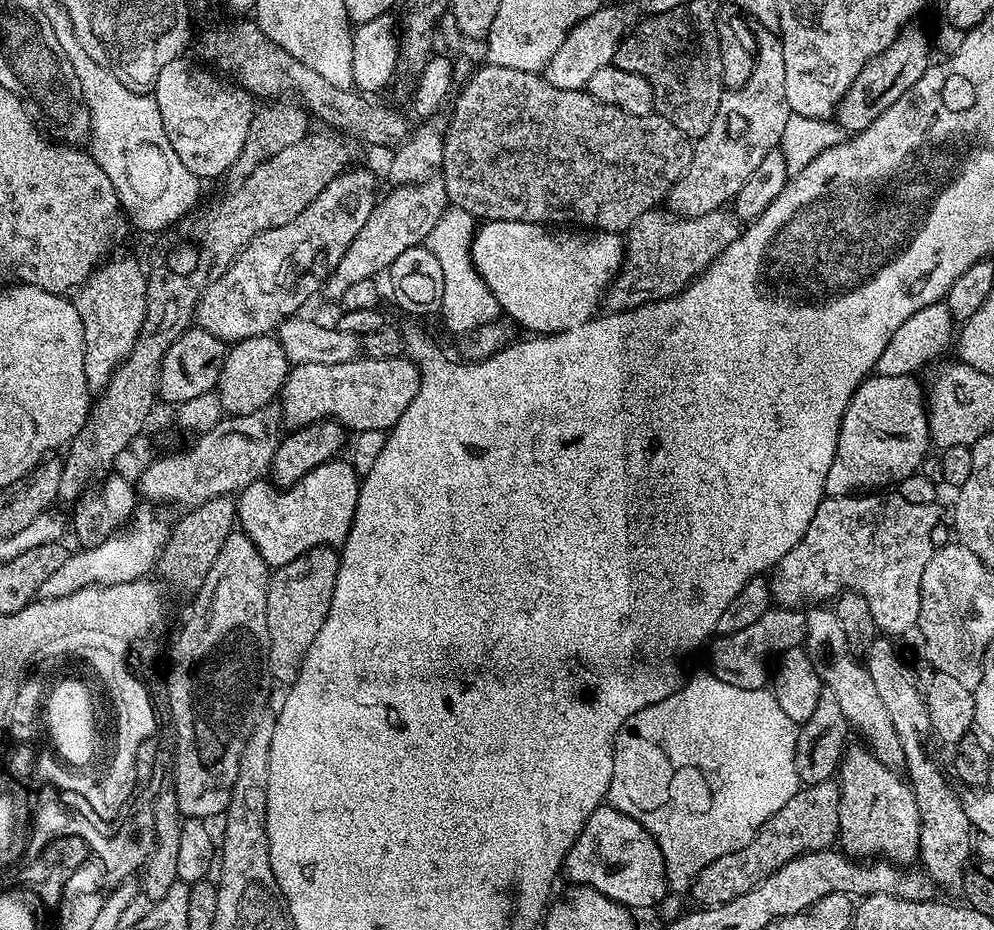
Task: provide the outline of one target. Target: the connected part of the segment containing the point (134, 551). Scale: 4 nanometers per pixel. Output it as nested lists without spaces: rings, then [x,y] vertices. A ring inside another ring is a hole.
[[[144,502],[137,507],[133,517],[128,521],[122,534],[106,538],[100,544],[93,544],[83,550],[73,551],[62,562],[62,566],[51,578],[42,582],[39,595],[45,600],[66,598],[83,588],[91,588],[98,584],[133,584],[135,580],[143,580],[155,569],[159,556],[167,544],[173,525],[168,522],[167,511]]]

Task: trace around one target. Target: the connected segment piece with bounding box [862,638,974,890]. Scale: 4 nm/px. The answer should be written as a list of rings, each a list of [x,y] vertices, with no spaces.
[[[878,638],[868,647],[862,663],[868,669],[874,687],[878,690],[886,710],[890,714],[890,722],[894,722],[894,730],[898,730],[898,738],[904,750],[903,765],[908,768],[906,779],[912,785],[912,793],[918,802],[918,818],[920,819],[920,855],[919,863],[928,876],[944,888],[963,889],[964,879],[974,860],[974,829],[966,818],[966,810],[961,793],[952,789],[953,781],[944,777],[940,764],[928,757],[928,748],[924,745],[924,732],[932,732],[932,722],[928,713],[928,703],[924,700],[921,685],[918,683],[913,669],[904,665],[900,652],[893,641]]]

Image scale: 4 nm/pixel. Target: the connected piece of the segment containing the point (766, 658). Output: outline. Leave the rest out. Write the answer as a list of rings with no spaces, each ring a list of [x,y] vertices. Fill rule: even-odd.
[[[773,606],[758,618],[751,626],[738,630],[738,634],[716,636],[711,641],[708,652],[708,664],[712,675],[730,682],[730,686],[739,686],[742,690],[768,688],[770,684],[770,665],[783,652],[803,645],[806,638],[806,615],[799,608],[781,608]]]

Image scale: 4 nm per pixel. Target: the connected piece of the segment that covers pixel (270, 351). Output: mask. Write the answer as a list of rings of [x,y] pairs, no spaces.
[[[275,335],[255,336],[235,341],[228,349],[228,357],[215,387],[221,409],[228,416],[245,416],[269,407],[279,397],[289,371],[286,350]]]

